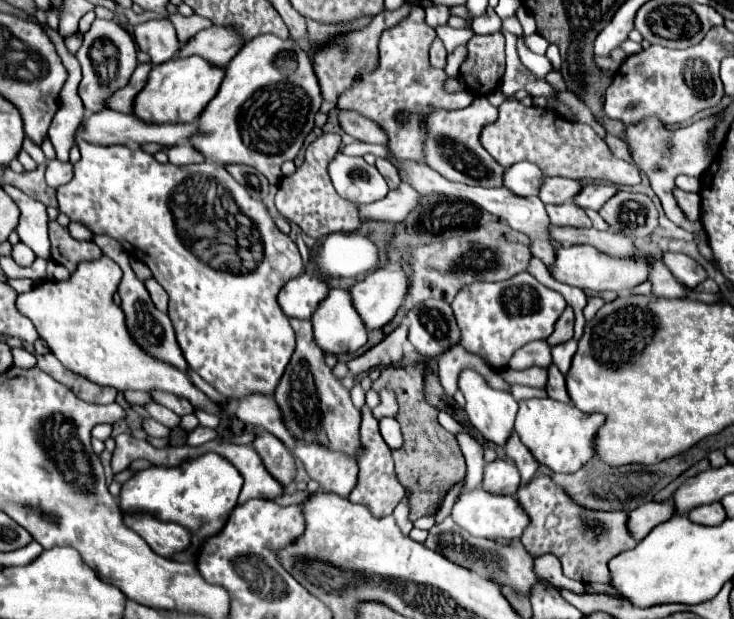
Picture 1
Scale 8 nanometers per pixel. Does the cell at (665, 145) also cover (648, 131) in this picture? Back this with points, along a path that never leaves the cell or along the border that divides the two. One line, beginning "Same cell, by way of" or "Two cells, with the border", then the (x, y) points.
Same cell, by way of (652, 141)

